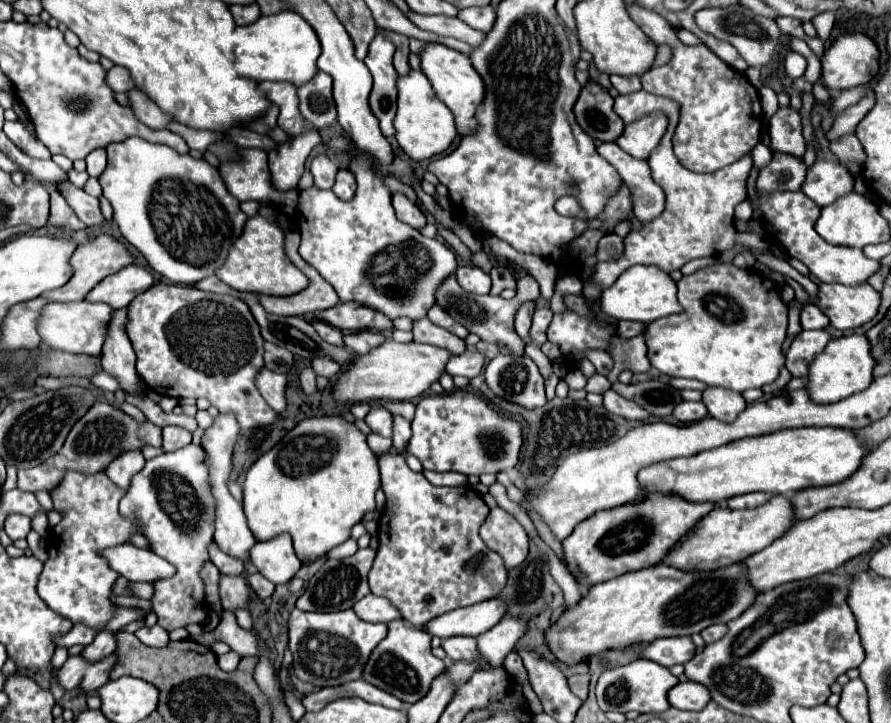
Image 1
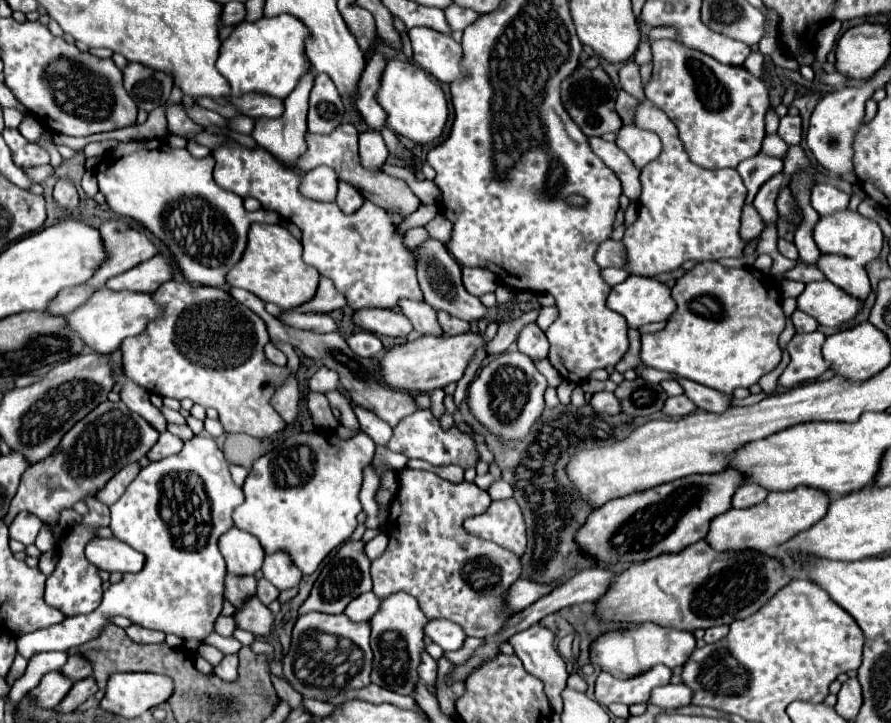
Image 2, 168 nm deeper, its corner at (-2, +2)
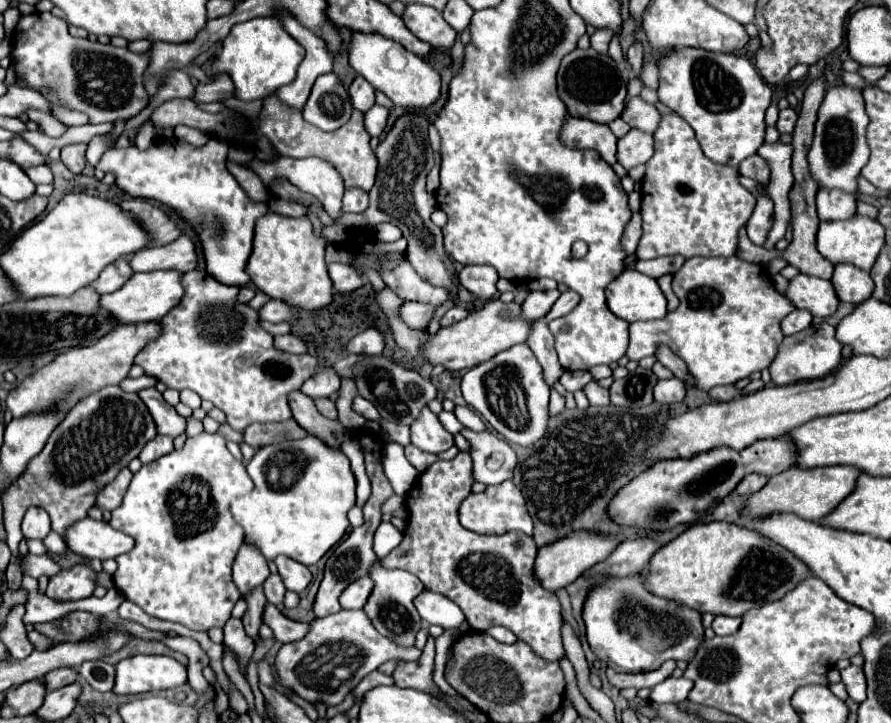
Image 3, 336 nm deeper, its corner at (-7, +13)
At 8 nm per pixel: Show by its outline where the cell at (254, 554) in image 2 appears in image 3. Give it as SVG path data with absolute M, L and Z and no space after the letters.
M242 545L234 561L234 583L242 593L242 597L248 595L252 589L262 587L268 575L270 569L264 557L260 557L256 549L248 549L248 545Z

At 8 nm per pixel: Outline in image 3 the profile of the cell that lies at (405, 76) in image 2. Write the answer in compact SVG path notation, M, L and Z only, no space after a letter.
M356 33L348 45L348 61L352 69L370 81L372 87L380 89L394 105L404 107L406 111L416 111L432 105L440 97L440 75L438 71L422 57L406 51L394 39L382 37L378 33Z

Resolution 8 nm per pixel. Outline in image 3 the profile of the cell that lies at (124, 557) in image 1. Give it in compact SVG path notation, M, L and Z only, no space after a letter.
M90 517L72 523L66 529L64 543L72 553L100 561L114 559L134 545L128 535L112 529L104 521L94 521Z

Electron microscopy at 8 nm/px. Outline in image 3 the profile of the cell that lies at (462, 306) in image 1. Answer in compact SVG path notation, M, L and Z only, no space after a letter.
M414 111L398 117L394 127L374 149L374 155L378 159L378 173L376 173L376 183L370 191L370 207L360 215L344 213L340 223L346 227L362 227L362 229L372 229L374 225L384 221L398 225L398 229L404 233L408 241L406 257L414 265L414 269L420 275L428 277L428 281L432 281L434 285L444 285L446 289L452 289L452 293L458 293L458 287L452 279L454 263L450 261L450 257L444 255L442 249L444 247L442 231L430 221L430 213L438 205L434 195L426 191L426 175L434 167L434 151L430 147L428 119L424 117L424 113Z

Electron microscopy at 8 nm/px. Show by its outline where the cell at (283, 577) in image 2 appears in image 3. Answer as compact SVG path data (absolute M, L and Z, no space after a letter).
M276 557L274 563L276 563L276 567L280 571L280 577L282 577L288 591L302 593L308 587L308 583L312 579L308 567L300 565L298 561L292 561L290 557Z

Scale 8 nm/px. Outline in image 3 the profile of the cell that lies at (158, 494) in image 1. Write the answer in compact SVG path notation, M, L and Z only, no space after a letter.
M202 433L198 437L188 437L184 447L180 451L172 451L160 459L156 459L152 465L144 465L134 477L132 477L132 483L128 487L128 493L124 495L124 501L118 509L112 511L112 519L110 519L110 525L116 529L116 531L122 531L126 535L130 535L136 543L132 547L132 551L116 557L116 563L118 563L118 569L114 573L114 585L122 591L122 595L140 605L148 615L152 617L158 617L158 619L164 619L164 621L172 621L172 623L182 623L194 631L208 631L212 627L224 627L224 623L230 619L230 613L232 613L232 607L234 603L240 599L240 591L236 589L234 581L232 581L232 563L236 559L236 553L242 545L242 539L244 539L244 533L240 529L240 525L236 525L236 521L232 519L232 513L230 513L230 503L232 499L236 499L240 493L248 493L252 489L252 479L248 477L246 473L246 467L242 461L234 459L232 453L226 449L226 439L222 435L210 435L210 433Z

